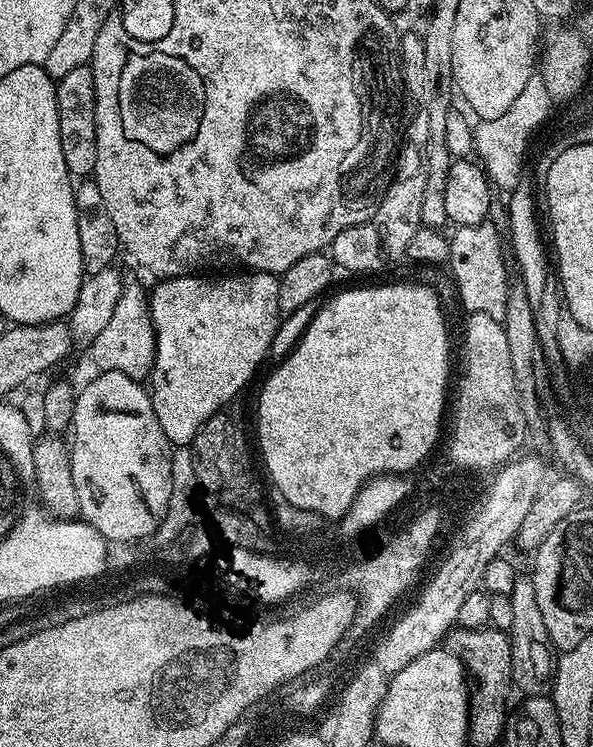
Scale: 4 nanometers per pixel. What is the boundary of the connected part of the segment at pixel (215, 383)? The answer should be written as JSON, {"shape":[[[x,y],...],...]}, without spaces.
{"shape":[[[245,271],[244,276],[189,274],[170,276],[150,292],[148,310],[156,331],[156,357],[150,373],[150,395],[158,426],[173,446],[191,445],[198,430],[247,386],[264,359],[269,359],[271,343],[278,330],[282,313],[278,306],[279,279],[271,272]]]}

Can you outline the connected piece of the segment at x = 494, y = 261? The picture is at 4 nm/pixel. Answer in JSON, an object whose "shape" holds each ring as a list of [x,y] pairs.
{"shape":[[[485,222],[474,226],[456,228],[453,233],[451,233],[448,241],[450,254],[448,255],[447,267],[452,268],[452,280],[456,283],[456,292],[460,295],[461,302],[464,303],[465,313],[490,314],[490,318],[503,322],[506,318],[510,278],[508,278],[508,264],[504,261],[504,254],[506,258],[506,244],[503,239],[500,241],[501,229],[496,228],[495,225],[489,222]]]}

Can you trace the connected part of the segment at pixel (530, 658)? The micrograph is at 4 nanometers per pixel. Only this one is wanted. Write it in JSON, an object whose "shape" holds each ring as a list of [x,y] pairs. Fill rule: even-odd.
{"shape":[[[517,575],[514,590],[508,596],[512,607],[512,625],[507,632],[512,659],[512,682],[517,693],[525,697],[548,696],[556,677],[557,649],[552,647],[550,634],[546,634],[546,622],[534,595],[534,582],[531,575]]]}

